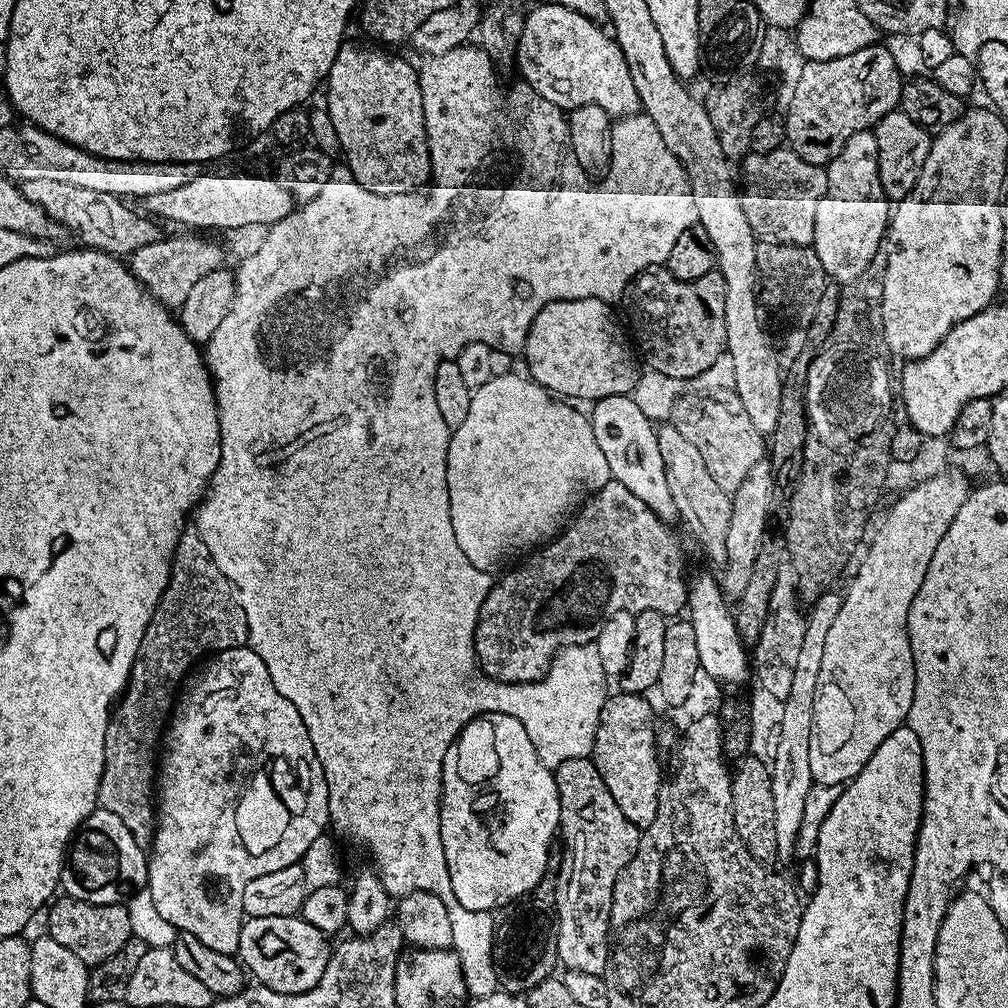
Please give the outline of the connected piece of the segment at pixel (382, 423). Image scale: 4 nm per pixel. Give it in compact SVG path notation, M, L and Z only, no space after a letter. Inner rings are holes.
M461 46L441 56L429 56L423 61L425 64L421 63L418 68L420 89L422 90L422 106L424 107L424 121L426 122L426 134L428 135L428 153L430 154L430 162L432 163L432 175L430 177L432 196L420 197L420 194L385 196L382 202L376 202L376 205L372 208L372 220L376 223L376 228L368 228L369 193L365 192L364 187L357 180L353 180L351 175L331 175L329 181L322 186L322 190L318 192L316 198L310 201L309 204L297 207L286 218L282 218L278 223L271 225L262 246L250 258L239 261L238 267L234 272L236 277L236 297L230 306L230 314L226 314L226 318L222 318L218 330L214 330L214 338L208 340L202 352L204 363L208 366L208 375L212 378L216 394L216 405L218 406L220 461L210 478L208 491L203 495L202 503L195 509L194 530L200 535L202 542L206 542L206 550L210 550L210 558L214 558L214 566L218 566L221 574L232 583L236 594L236 601L240 603L240 609L246 614L246 626L248 627L247 647L253 648L258 654L258 658L262 658L262 662L266 662L266 670L270 670L270 678L274 682L274 686L278 686L278 694L282 694L282 698L288 699L294 706L294 710L298 710L298 714L302 714L302 722L306 722L306 730L310 734L310 742L314 742L314 750L318 754L318 762L322 762L322 770L326 778L326 786L328 787L328 819L331 831L333 833L341 832L342 835L349 836L350 839L357 840L360 844L365 844L368 847L369 854L376 859L374 867L380 874L404 872L404 896L408 894L408 888L413 888L416 891L416 876L450 876L450 872L444 872L446 850L442 846L442 834L440 833L442 770L444 769L444 759L450 750L450 746L455 744L457 736L459 736L463 728L474 717L485 716L487 712L497 712L498 714L510 714L510 718L518 718L518 722L522 722L522 726L526 726L526 734L530 734L530 742L534 742L534 750L538 754L540 761L547 768L554 770L559 764L566 762L570 758L591 757L592 747L596 741L596 727L602 714L602 706L610 692L610 689L604 685L606 677L602 670L602 661L598 658L598 650L595 643L579 644L578 646L563 648L552 660L552 664L548 668L548 673L544 675L544 679L535 680L529 684L507 684L501 680L491 680L483 669L480 668L480 661L476 658L476 623L478 622L478 614L482 610L482 602L486 602L486 598L492 589L494 576L493 573L478 570L478 566L470 566L470 558L466 558L466 554L462 554L462 550L458 550L458 540L454 538L454 528L450 526L450 504L448 502L448 491L446 490L446 454L448 453L450 429L446 426L446 422L442 422L442 414L438 414L438 402L434 398L434 374L436 373L436 366L441 360L454 358L467 344L473 344L474 342L482 342L486 346L490 346L493 353L496 354L501 354L500 352L523 353L526 346L526 334L530 330L530 326L534 322L538 310L542 310L552 302L574 300L576 298L598 298L599 300L609 302L619 301L623 297L628 283L638 273L644 271L645 268L663 265L668 259L670 249L674 246L675 240L685 230L690 230L692 224L696 223L694 194L688 185L688 175L684 173L684 167L674 158L674 154L670 154L666 142L662 142L662 134L658 134L658 126L654 126L654 122L650 117L637 114L617 119L613 123L613 156L609 170L601 179L593 182L583 172L577 159L574 158L574 151L571 150L570 134L568 133L568 116L565 109L554 106L554 102L546 102L546 98L539 96L530 85L523 82L516 82L516 85L509 92L500 92L499 86L496 85L497 69L494 67L492 61L488 59L488 55L484 53L484 49L479 46L468 47Z

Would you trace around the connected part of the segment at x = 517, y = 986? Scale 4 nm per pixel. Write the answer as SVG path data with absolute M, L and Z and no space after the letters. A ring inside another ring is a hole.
M555 879L539 880L504 914L504 921L501 919L497 923L496 939L492 946L492 961L496 964L496 978L503 991L527 994L534 986L538 986L538 982L549 979L555 973L552 971L558 968L560 955L556 929Z

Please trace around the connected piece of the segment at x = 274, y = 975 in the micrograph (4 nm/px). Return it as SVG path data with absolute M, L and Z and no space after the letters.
M303 916L247 917L240 931L238 959L257 985L282 994L298 994L318 986L328 965L329 937L310 926Z

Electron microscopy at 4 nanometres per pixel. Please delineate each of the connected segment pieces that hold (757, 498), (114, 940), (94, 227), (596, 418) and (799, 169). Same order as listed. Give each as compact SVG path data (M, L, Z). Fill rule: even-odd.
M762 459L752 467L750 474L746 474L746 482L742 482L742 486L731 493L732 513L730 530L726 530L726 558L718 572L720 589L725 597L740 597L750 582L754 558L758 558L758 546L762 546L762 534L770 526L768 515L772 512L772 492L774 493L772 466L767 459Z
M64 894L51 901L47 912L47 935L52 936L54 942L58 942L66 950L78 954L82 963L89 966L106 962L122 946L126 946L127 940L133 936L130 914L124 904L91 904Z
M42 178L30 182L23 181L19 185L19 190L26 194L26 198L30 198L30 202L34 202L34 206L42 206L42 210L46 210L46 214L54 218L54 222L61 224L71 235L73 232L80 239L77 241L81 245L97 248L99 252L128 258L134 250L142 250L142 246L161 239L162 232L156 229L155 219L147 215L139 216L128 205L131 203L114 194L101 194L98 190L85 190L83 186Z
M631 395L602 398L595 401L591 408L594 439L606 458L606 466L610 466L612 479L626 486L634 498L642 498L642 502L646 502L654 514L666 522L675 521L676 507L670 498L670 488L666 486L662 454L658 451L657 429L653 421L648 420L642 410L638 410L638 402L634 402Z
M787 146L770 150L770 154L749 151L742 164L744 181L739 181L738 191L742 214L746 214L750 230L754 230L760 240L772 240L775 244L811 245L818 202L822 202L828 189L827 171L819 164L798 158L798 154Z

